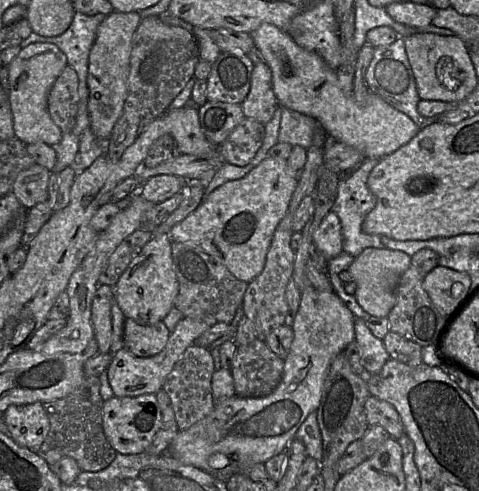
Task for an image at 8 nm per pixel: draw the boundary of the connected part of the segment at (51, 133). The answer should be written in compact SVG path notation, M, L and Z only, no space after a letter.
M35 42L22 48L7 66L9 71L8 96L13 114L15 136L26 145L36 142L56 145L62 140L63 133L48 111L48 94L67 65L67 56L57 45Z

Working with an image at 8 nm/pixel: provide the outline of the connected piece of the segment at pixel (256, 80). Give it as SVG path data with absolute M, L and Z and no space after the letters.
M265 62L255 64L250 90L241 106L245 117L264 125L280 107L272 87L271 69Z

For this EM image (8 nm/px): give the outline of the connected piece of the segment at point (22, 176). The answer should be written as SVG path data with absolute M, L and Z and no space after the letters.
M39 164L19 173L13 184L13 193L23 207L30 209L47 200L51 173Z

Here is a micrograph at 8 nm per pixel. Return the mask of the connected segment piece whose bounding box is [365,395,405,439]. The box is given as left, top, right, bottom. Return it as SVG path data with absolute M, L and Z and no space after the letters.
M371 395L365 402L365 412L369 426L383 427L394 439L405 434L399 413L388 402Z

